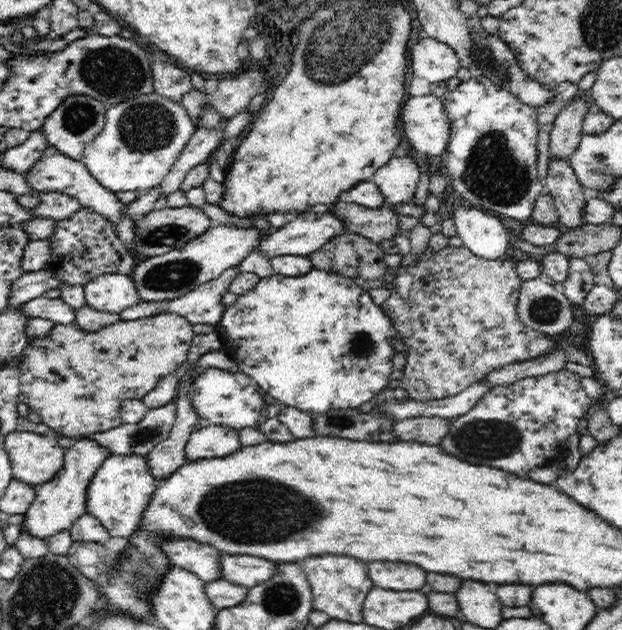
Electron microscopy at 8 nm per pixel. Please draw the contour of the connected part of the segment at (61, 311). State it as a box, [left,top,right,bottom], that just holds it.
[18,297,76,324]

